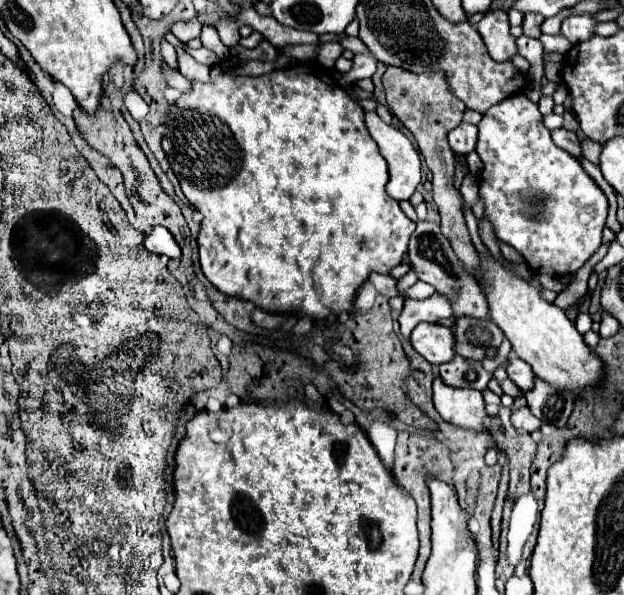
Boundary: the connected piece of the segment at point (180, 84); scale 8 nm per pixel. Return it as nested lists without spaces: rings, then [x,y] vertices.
[[[163,66],[163,72],[167,76],[167,83],[170,87],[179,90],[179,92],[187,92],[191,88],[189,80],[185,80],[185,77],[177,69]]]

